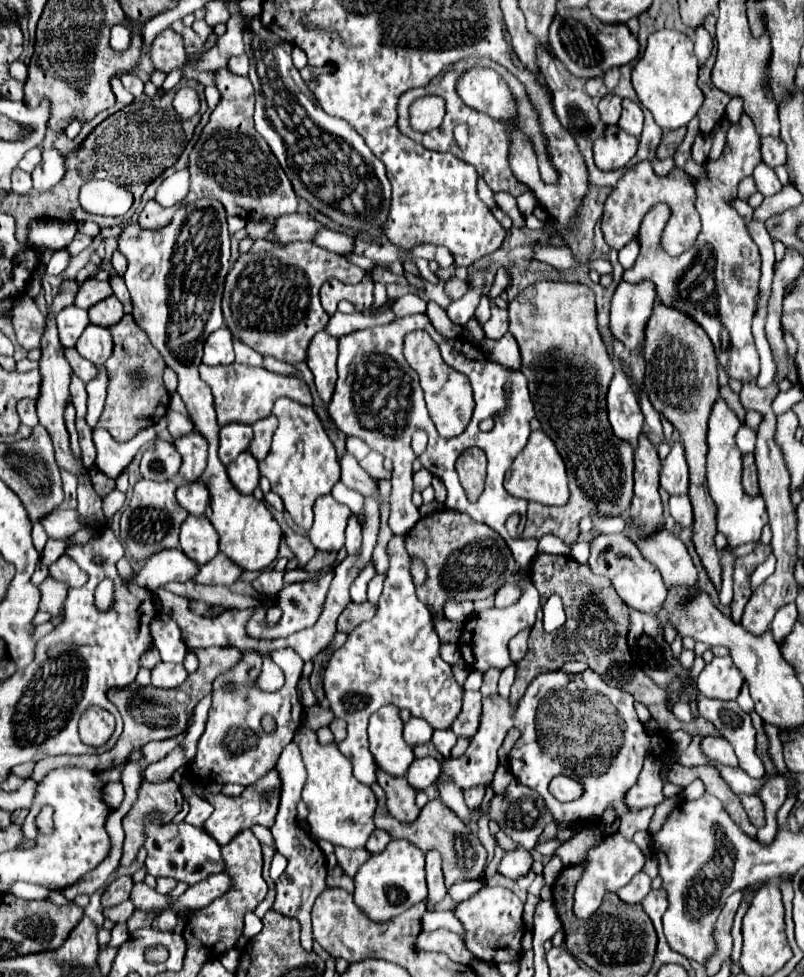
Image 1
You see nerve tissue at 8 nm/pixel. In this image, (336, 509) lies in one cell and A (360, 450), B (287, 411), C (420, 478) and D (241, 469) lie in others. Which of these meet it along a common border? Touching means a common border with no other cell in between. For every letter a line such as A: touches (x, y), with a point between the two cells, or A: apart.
A: apart
B: touches (312, 510)
C: apart
D: apart

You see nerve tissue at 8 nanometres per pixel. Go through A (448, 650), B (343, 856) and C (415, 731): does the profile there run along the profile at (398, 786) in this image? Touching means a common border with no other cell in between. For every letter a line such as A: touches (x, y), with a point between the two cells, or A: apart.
A: apart
B: apart
C: apart

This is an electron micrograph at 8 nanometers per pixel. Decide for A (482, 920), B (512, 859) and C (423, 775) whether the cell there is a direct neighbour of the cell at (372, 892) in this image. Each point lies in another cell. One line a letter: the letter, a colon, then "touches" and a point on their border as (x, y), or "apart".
A: apart
B: apart
C: apart

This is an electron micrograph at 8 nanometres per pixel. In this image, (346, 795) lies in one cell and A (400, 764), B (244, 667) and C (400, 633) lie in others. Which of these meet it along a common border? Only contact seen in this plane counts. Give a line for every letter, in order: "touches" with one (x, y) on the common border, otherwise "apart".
A: apart
B: touches (296, 732)
C: touches (351, 766)

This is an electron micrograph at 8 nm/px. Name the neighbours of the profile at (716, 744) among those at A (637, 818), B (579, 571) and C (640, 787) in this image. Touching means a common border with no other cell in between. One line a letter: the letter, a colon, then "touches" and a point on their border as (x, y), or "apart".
A: apart
B: touches (712, 735)
C: apart

